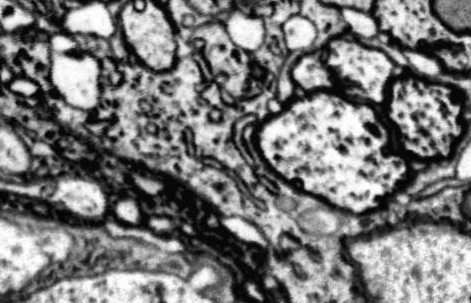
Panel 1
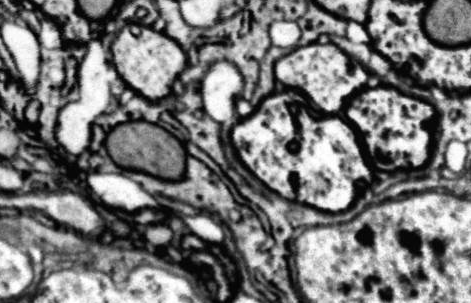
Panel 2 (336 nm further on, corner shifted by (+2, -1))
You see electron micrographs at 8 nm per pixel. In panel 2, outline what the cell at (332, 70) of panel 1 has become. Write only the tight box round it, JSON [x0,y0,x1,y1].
[274,42,370,114]

